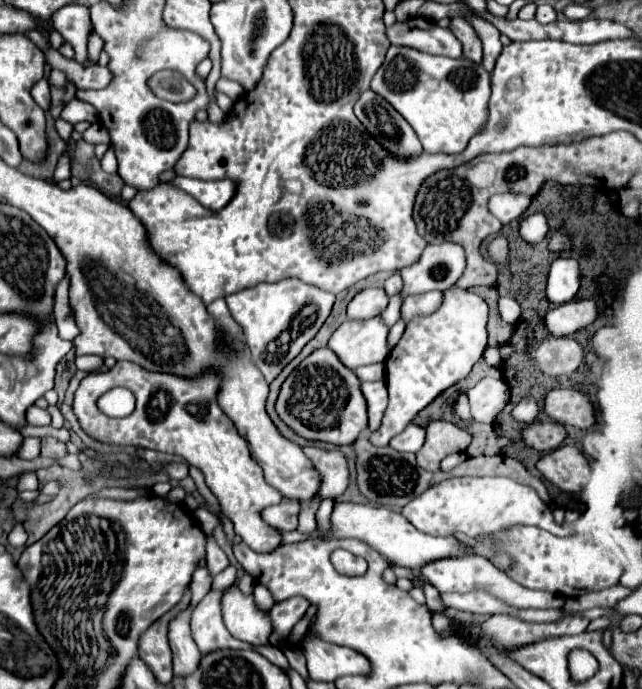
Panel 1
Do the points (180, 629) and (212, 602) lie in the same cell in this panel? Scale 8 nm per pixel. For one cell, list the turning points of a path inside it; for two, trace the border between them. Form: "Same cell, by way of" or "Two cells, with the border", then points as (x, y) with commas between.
Two cells, with the border (193, 607), (190, 622), (191, 633), (203, 655)

